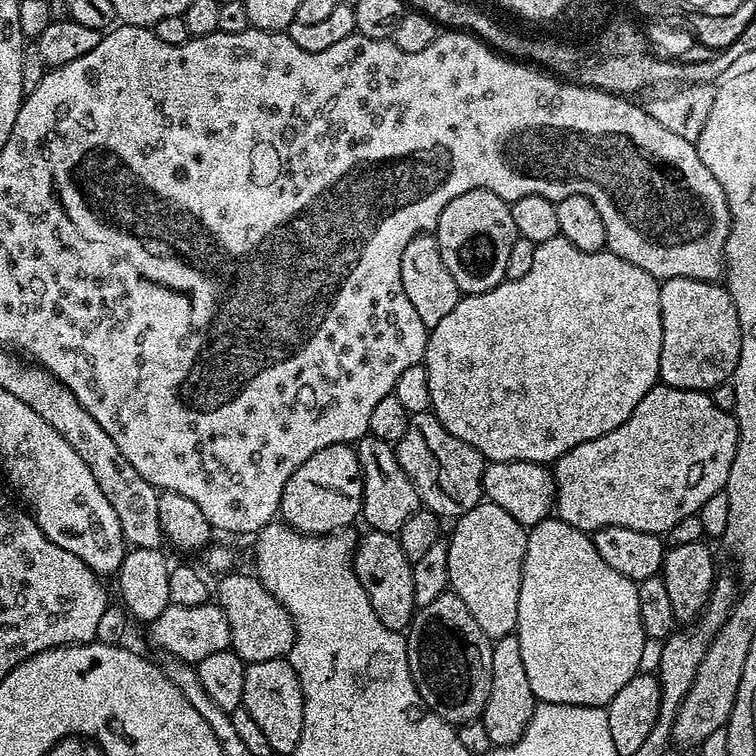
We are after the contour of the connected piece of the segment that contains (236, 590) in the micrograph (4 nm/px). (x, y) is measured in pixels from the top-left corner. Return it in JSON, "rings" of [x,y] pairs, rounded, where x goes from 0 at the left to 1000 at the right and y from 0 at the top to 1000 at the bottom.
{"rings":[[[303,755],[300,759],[290,763],[291,774],[284,774],[283,783],[288,790],[291,804],[299,812],[299,823],[304,823],[304,849],[307,856],[304,861],[315,865],[324,880],[336,876],[357,876],[358,873],[373,873],[381,866],[381,861],[389,854],[392,835],[386,815],[347,775],[347,770],[340,767],[337,761],[323,757]]]}

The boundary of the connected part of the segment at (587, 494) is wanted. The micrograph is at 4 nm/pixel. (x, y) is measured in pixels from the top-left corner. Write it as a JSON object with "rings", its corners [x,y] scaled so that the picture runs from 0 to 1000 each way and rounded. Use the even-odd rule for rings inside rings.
{"rings":[[[870,505],[854,526],[839,537],[839,548],[833,548],[823,563],[807,569],[807,574],[796,574],[796,579],[780,579],[780,585],[749,595],[749,601],[733,610],[729,626],[735,636],[734,681],[743,690],[779,706],[802,696],[888,705],[902,685],[922,681],[934,659],[962,647],[966,616],[971,616],[978,583],[972,549],[950,542],[937,519],[909,519]]]}

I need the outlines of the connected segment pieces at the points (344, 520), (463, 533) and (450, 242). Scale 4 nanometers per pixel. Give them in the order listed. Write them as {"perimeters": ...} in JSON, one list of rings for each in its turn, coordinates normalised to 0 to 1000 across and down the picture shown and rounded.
{"perimeters":[[[[443,587],[442,590],[431,590],[431,595],[421,595],[418,601],[410,601],[410,606],[405,606],[405,611],[399,611],[399,616],[394,616],[394,622],[389,622],[389,627],[384,627],[384,634],[378,638],[378,648],[373,648],[373,664],[368,679],[369,687],[384,694],[392,704],[398,704],[406,709],[435,709],[438,704],[454,704],[464,700],[466,692],[474,688],[481,669],[481,632],[476,628],[476,607],[471,604],[471,594],[466,587]]],[[[636,664],[602,689],[593,717],[593,770],[597,782],[616,796],[616,807],[627,812],[627,823],[652,848],[676,841],[685,823],[685,786],[690,775],[690,754],[698,705],[664,669]]],[[[642,249],[606,257],[585,278],[574,303],[579,331],[595,368],[611,389],[638,389],[667,374],[675,331],[684,315],[673,266]]]]}

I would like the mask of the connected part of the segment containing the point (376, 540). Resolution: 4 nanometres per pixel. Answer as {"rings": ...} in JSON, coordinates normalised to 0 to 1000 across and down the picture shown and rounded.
{"rings":[[[491,701],[483,705],[471,716],[466,753],[474,770],[479,770],[479,780],[484,780],[484,791],[489,791],[489,802],[495,802],[495,812],[500,812],[505,828],[522,836],[534,836],[553,808],[548,796],[545,742],[532,733],[528,713],[520,705]]]}

